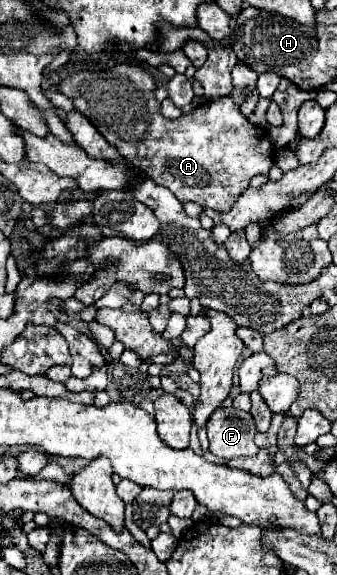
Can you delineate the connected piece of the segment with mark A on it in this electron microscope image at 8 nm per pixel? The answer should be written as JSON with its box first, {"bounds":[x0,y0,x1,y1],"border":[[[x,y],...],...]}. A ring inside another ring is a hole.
{"bounds":[59,63,273,213],"border":[[[119,63],[107,69],[83,69],[59,83],[59,91],[73,101],[75,109],[97,127],[121,157],[139,167],[149,179],[167,187],[179,201],[195,201],[217,213],[227,213],[233,201],[249,187],[251,177],[267,175],[273,165],[273,145],[267,131],[251,125],[229,95],[217,101],[203,101],[191,113],[183,113],[171,121],[161,115],[161,103],[153,97],[156,88],[153,75],[133,63]]]}

